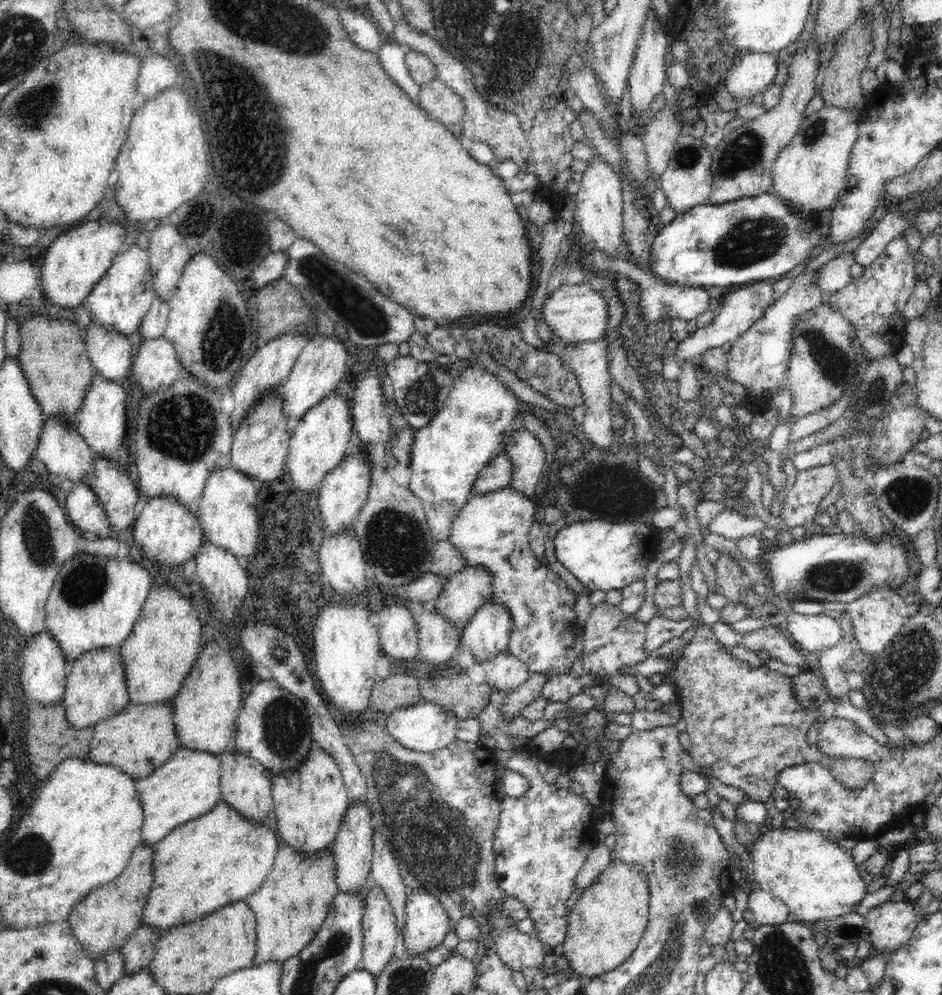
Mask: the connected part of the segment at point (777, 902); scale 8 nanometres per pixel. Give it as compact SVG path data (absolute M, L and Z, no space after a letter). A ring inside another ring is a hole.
M755 886L751 888L748 906L752 910L755 925L782 924L791 919L788 907L772 892Z

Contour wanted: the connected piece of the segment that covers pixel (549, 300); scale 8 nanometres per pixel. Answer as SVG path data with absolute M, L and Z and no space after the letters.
M587 282L577 285L561 285L546 295L542 306L544 322L550 332L557 334L559 343L565 347L574 342L592 342L605 336L608 326L608 306L601 292L595 291Z

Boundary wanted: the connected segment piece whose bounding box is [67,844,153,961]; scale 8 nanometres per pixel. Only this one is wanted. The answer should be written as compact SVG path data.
M140 844L126 864L126 868L114 881L100 886L98 890L86 894L75 904L67 917L72 932L76 935L82 950L92 959L106 954L108 950L121 948L128 941L130 934L141 924L148 893L153 881L153 847L152 844Z

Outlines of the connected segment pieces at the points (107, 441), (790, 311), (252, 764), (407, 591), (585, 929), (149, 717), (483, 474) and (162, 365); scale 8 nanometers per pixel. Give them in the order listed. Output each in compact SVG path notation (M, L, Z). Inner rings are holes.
M94 370L92 384L84 396L84 402L75 419L76 430L97 456L116 459L116 452L124 444L126 436L126 392L121 383L106 380Z
M819 268L813 271L797 271L790 288L731 344L727 352L727 369L725 370L727 379L738 382L749 390L746 396L752 400L750 404L754 406L753 414L770 410L773 406L771 400L774 394L778 390L786 389L786 384L789 382L787 370L792 352L792 331L795 330L797 321L805 313L814 311L824 303L824 291L815 282L815 274L818 271Z
M222 754L220 757L221 801L232 807L240 816L252 822L264 822L274 808L272 797L273 774L263 764L245 754Z
M428 571L415 581L398 586L396 590L392 590L392 594L398 592L398 598L408 598L410 602L424 601L424 606L432 608L432 602L438 598L439 592L447 580L448 576L438 576Z
M611 860L598 879L584 889L569 910L567 936L559 947L562 963L573 974L592 979L618 968L642 939L648 917L649 882L643 867Z
M173 701L154 704L128 702L118 713L93 727L94 735L86 758L88 761L115 766L137 780L152 774L180 747L174 725Z
M507 453L498 454L478 473L471 494L476 496L508 487L511 484L512 471L512 463Z
M164 336L140 342L132 372L132 378L138 382L145 395L154 393L156 388L163 385L169 386L183 375L177 352Z

